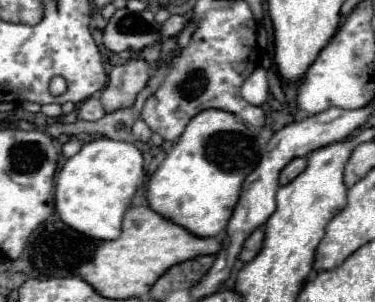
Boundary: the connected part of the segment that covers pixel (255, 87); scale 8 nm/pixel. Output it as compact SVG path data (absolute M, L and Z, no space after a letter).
M257 68L253 70L253 74L243 82L241 86L241 94L249 104L261 106L267 96L269 96L269 84L267 84L267 70L265 68Z

